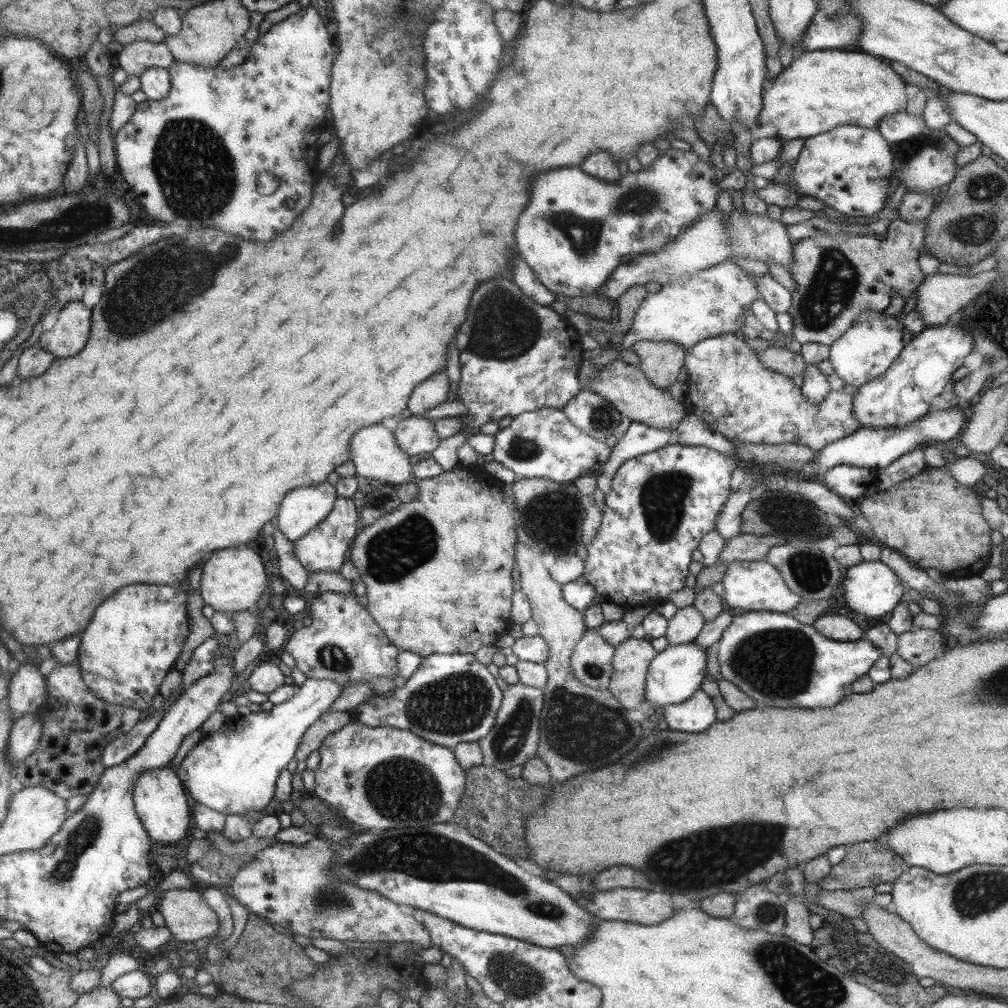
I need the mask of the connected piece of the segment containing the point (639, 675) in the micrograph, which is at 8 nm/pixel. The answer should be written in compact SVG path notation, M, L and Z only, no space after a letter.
M629 637L614 646L608 691L625 710L637 710L647 718L654 709L645 701L646 673L656 656L648 639Z

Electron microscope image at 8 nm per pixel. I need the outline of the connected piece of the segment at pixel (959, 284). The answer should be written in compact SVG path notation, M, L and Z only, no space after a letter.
M995 269L979 272L974 276L941 273L925 276L923 282L914 291L915 306L912 310L917 311L917 315L923 319L926 327L945 324L951 314L957 312L961 306L971 304L981 292L985 292L995 282L997 282L997 271Z

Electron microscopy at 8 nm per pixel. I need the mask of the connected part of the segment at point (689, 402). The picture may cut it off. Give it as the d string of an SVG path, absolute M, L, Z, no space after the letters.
M731 332L699 341L687 349L685 370L688 374L683 406L686 412L706 423L716 434L725 439L747 445L783 445L786 443L807 446L819 451L831 443L855 433L862 424L855 418L854 395L856 387L845 385L839 391L830 391L816 406L801 394L801 388L793 386L787 375L781 376L759 362L757 352L751 350Z

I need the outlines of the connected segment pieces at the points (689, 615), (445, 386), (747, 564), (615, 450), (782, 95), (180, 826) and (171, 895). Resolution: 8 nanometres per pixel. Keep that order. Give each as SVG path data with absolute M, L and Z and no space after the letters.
M693 605L678 608L671 620L668 620L664 634L667 645L691 643L704 624L703 615Z
M445 368L431 374L427 380L411 390L412 394L408 399L406 409L411 416L419 417L427 413L431 408L441 405L447 400L449 394L449 378L445 374Z
M766 560L761 561L733 561L726 565L721 579L723 584L723 600L729 608L741 608L746 611L765 611L774 613L788 613L802 600L790 587L783 582L778 569Z
M631 422L627 432L618 436L619 441L611 450L611 455L596 473L595 486L603 494L609 491L610 481L625 460L636 458L669 445L674 439L673 425L668 429L655 429L637 422Z
M834 49L834 50L815 50L811 52L801 53L795 55L793 62L789 66L783 68L775 78L767 80L767 88L763 90L762 93L762 106L759 110L759 126L763 124L772 124L775 128L776 134L774 135L777 139L781 141L793 140L793 138L809 138L817 136L817 134L826 133L828 130L831 130L837 126L841 125L851 125L851 126L862 126L871 129L875 129L877 122L889 114L895 114L901 106L907 106L907 98L905 98L905 84L903 80L881 60L877 60L877 57L871 56L869 54L862 53L861 51L855 49Z
M170 767L159 769L149 769L139 775L139 780L135 781L134 788L134 810L146 827L147 834L155 842L175 842L181 840L187 834L189 828L189 808L187 808L187 798L181 786L182 781L178 778Z
M175 889L165 891L161 896L161 902L153 910L163 916L165 927L177 941L193 943L219 929L218 916L203 902L201 892Z

